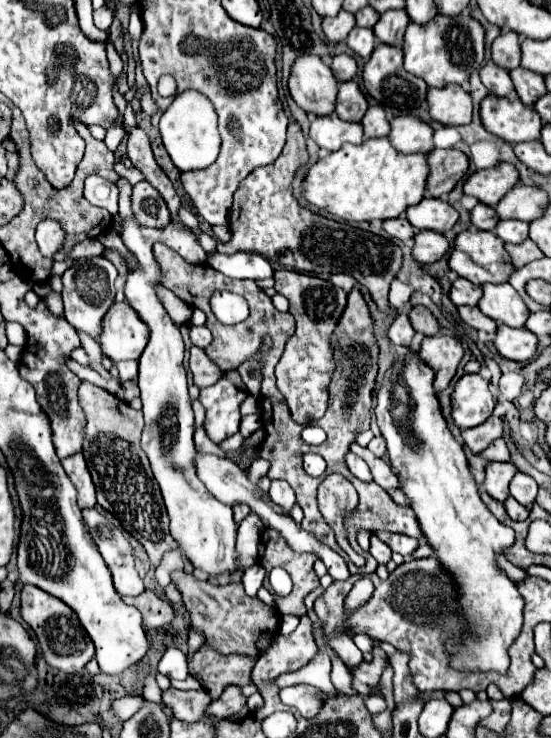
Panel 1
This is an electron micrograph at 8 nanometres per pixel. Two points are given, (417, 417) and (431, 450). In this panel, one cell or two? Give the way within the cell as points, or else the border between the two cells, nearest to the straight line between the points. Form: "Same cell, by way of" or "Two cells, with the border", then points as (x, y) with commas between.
Same cell, by way of (429, 434)

